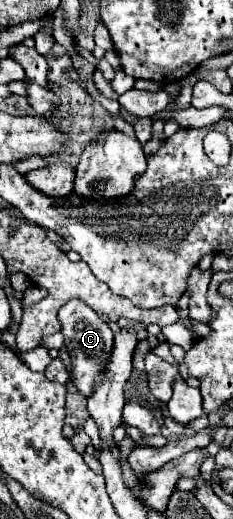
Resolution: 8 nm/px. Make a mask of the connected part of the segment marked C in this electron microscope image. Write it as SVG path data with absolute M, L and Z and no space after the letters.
M79 300L63 304L57 318L61 322L65 346L69 348L69 354L71 354L71 360L73 360L73 384L83 396L89 396L93 392L95 382L99 382L103 370L107 368L111 346L113 346L113 332L97 316L97 312L93 308L89 308L85 302L79 302Z

